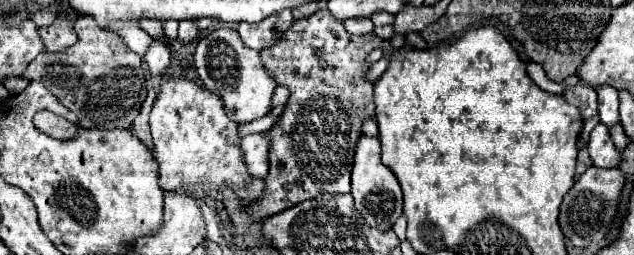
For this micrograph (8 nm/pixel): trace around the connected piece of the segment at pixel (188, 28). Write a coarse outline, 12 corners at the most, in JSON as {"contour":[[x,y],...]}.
{"contour":[[194,19],[182,21],[178,31],[184,43],[200,37]]}

